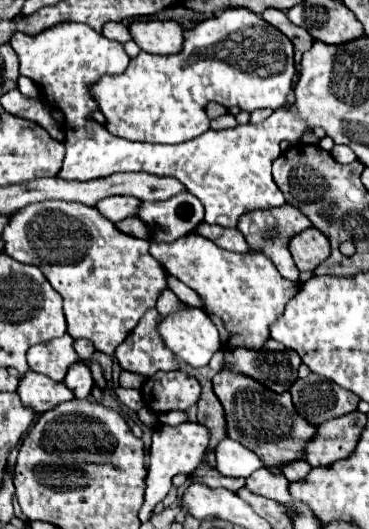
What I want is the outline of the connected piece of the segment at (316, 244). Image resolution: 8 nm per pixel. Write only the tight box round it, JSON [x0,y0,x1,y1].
[289,227,331,271]

